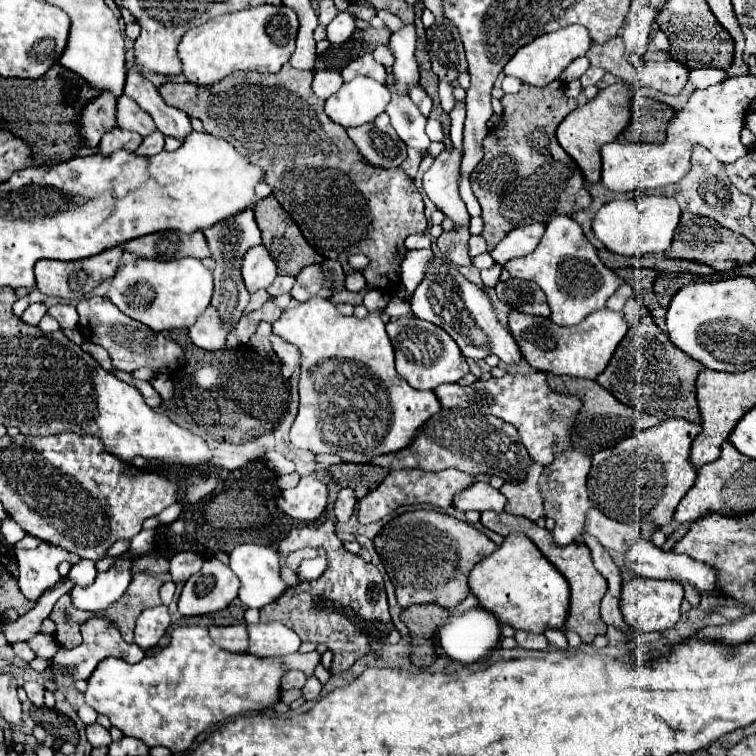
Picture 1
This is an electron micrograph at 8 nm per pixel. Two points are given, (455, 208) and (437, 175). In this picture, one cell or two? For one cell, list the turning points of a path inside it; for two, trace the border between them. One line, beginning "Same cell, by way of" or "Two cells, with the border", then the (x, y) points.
Same cell, by way of (446, 199)

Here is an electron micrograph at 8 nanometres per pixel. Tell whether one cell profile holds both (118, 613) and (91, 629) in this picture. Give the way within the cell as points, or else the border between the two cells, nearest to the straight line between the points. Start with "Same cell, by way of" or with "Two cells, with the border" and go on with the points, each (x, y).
Two cells, with the border (94, 616), (109, 617), (113, 621), (113, 623), (117, 625), (118, 629), (120, 629), (122, 639), (124, 639), (126, 643), (134, 642)

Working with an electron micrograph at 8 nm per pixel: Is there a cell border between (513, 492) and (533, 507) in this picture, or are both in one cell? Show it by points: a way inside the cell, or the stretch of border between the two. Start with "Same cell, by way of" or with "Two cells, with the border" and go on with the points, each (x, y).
Same cell, by way of (524, 500)

